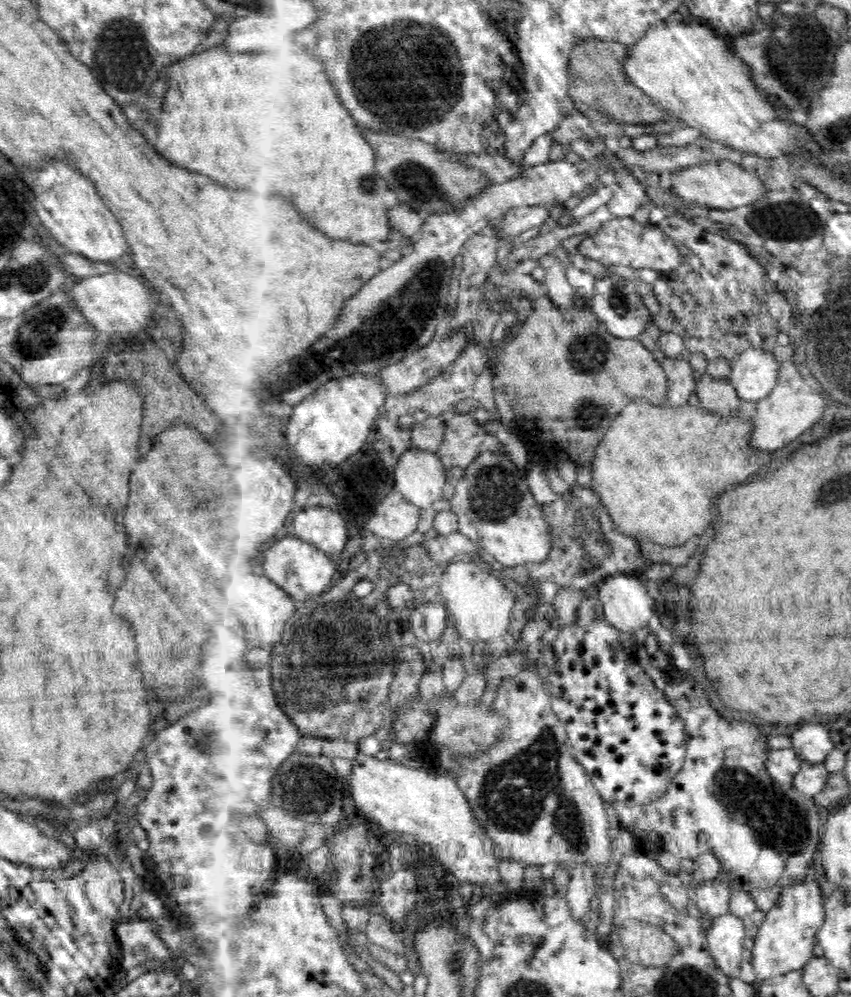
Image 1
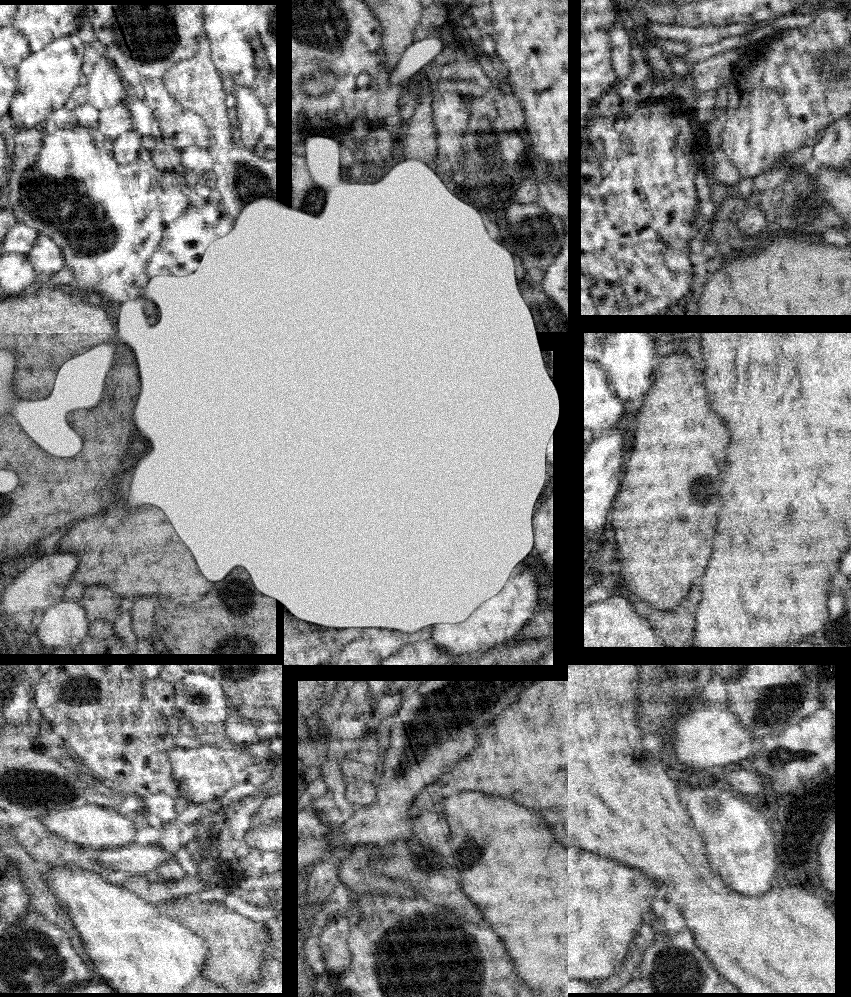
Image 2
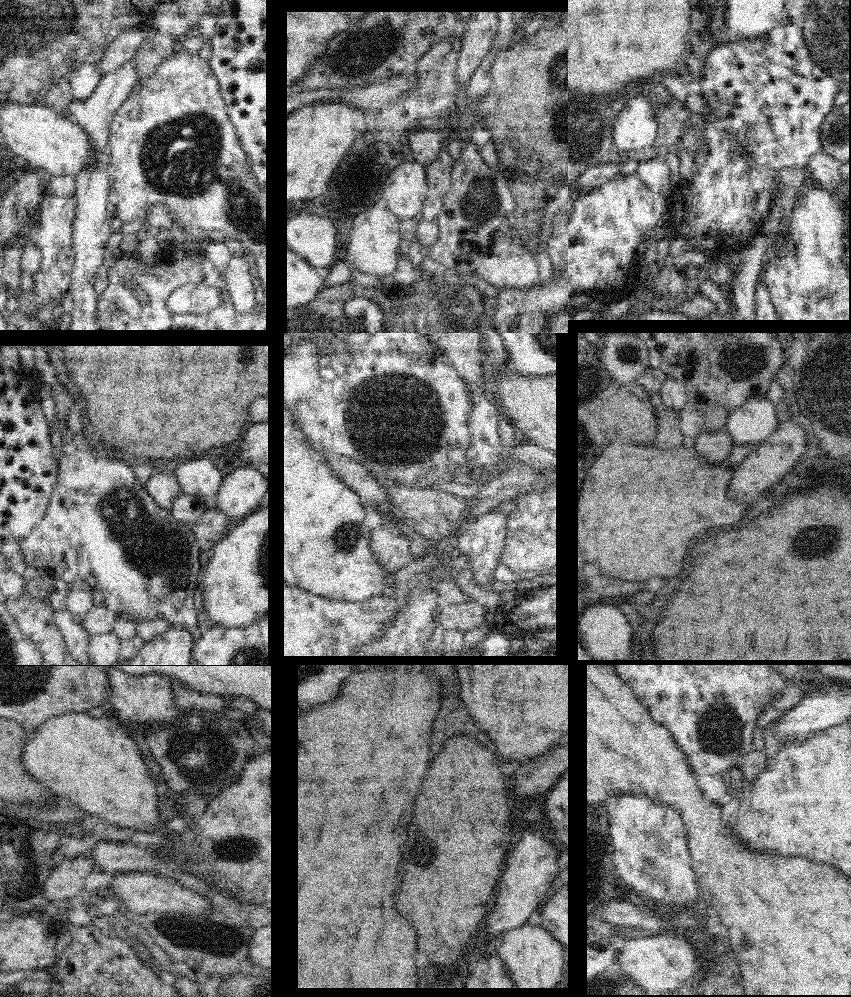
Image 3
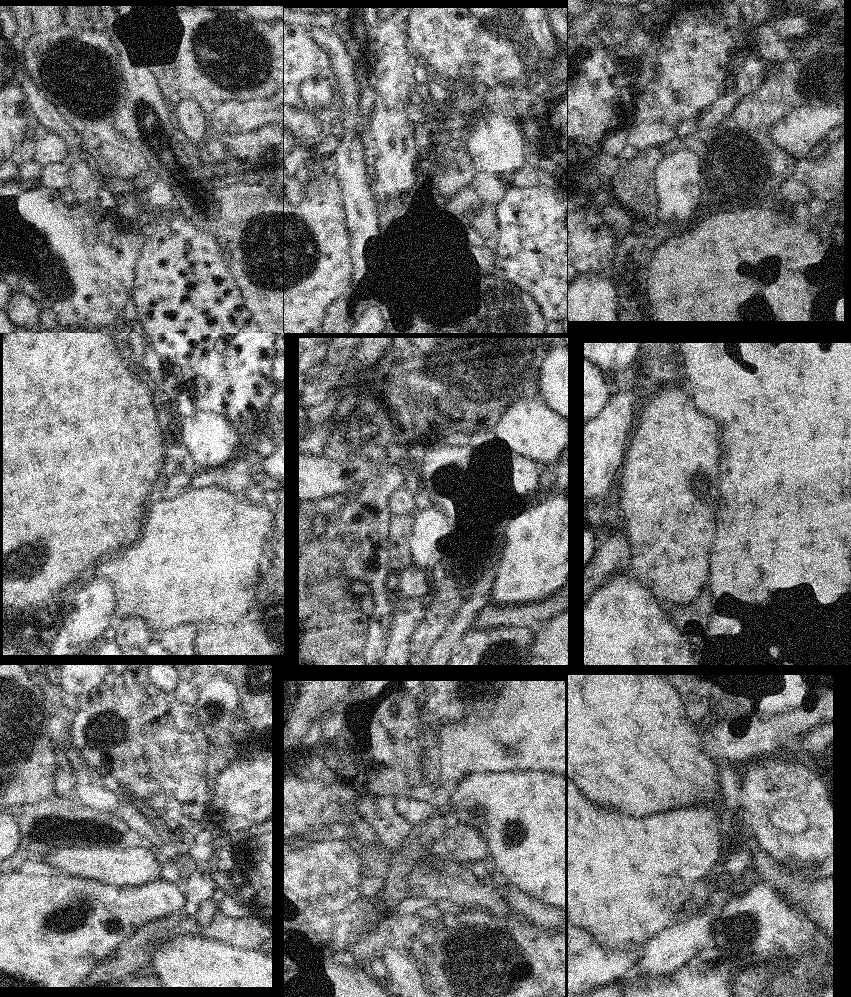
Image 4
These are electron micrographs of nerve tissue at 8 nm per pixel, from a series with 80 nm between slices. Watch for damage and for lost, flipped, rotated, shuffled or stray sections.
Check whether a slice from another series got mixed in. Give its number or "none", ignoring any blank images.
none

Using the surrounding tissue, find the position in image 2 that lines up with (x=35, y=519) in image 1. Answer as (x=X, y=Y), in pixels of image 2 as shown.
(x=810, y=513)

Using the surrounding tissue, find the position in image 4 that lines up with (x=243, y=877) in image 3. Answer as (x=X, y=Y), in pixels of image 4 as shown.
(x=44, y=901)

